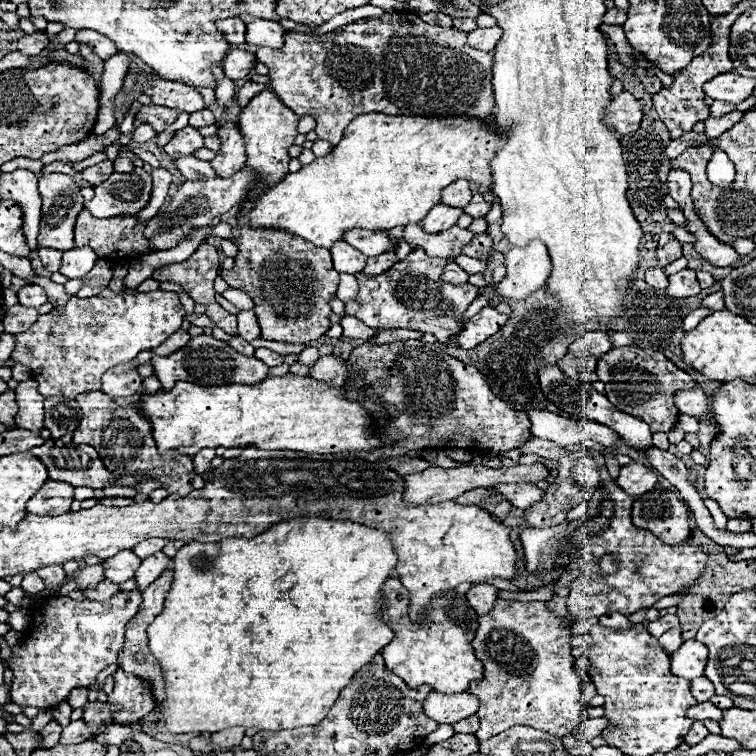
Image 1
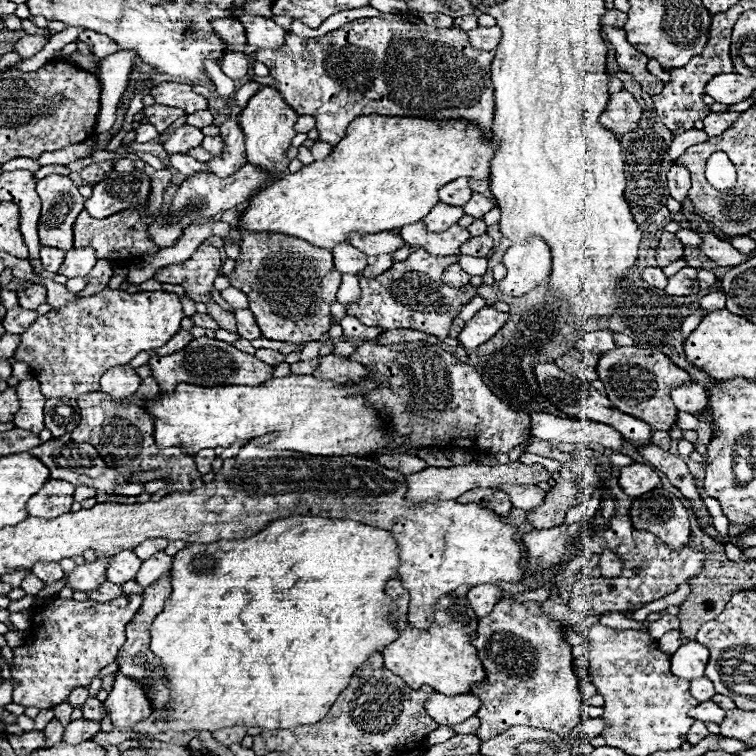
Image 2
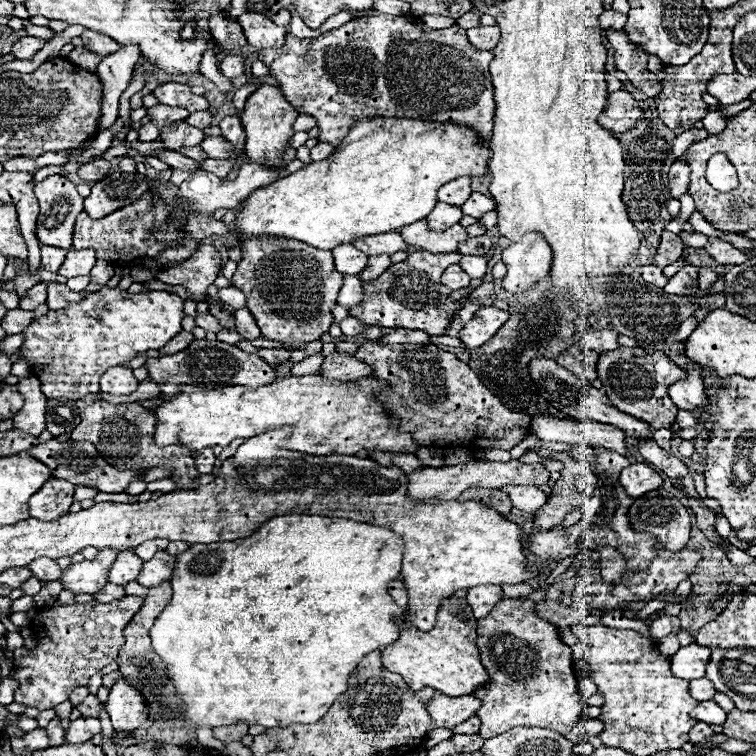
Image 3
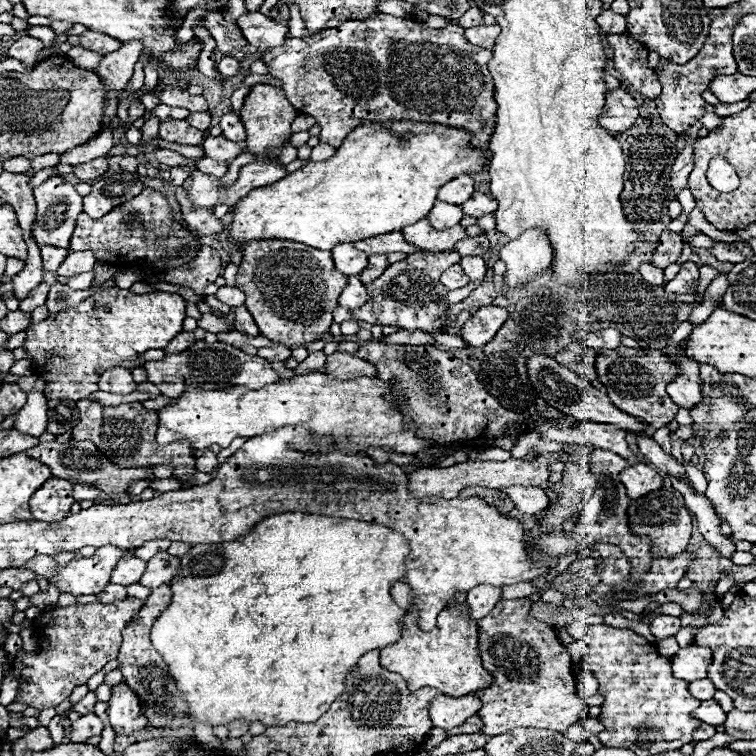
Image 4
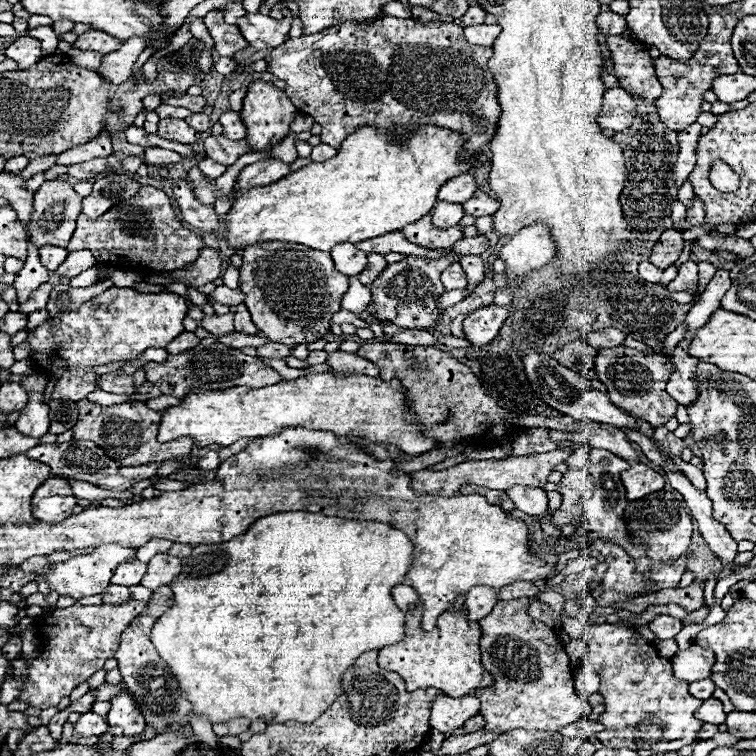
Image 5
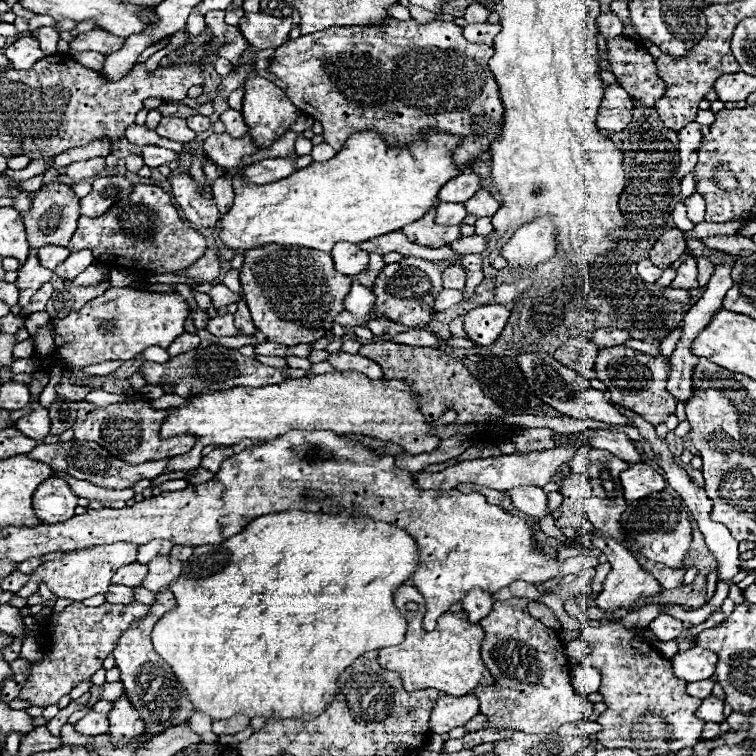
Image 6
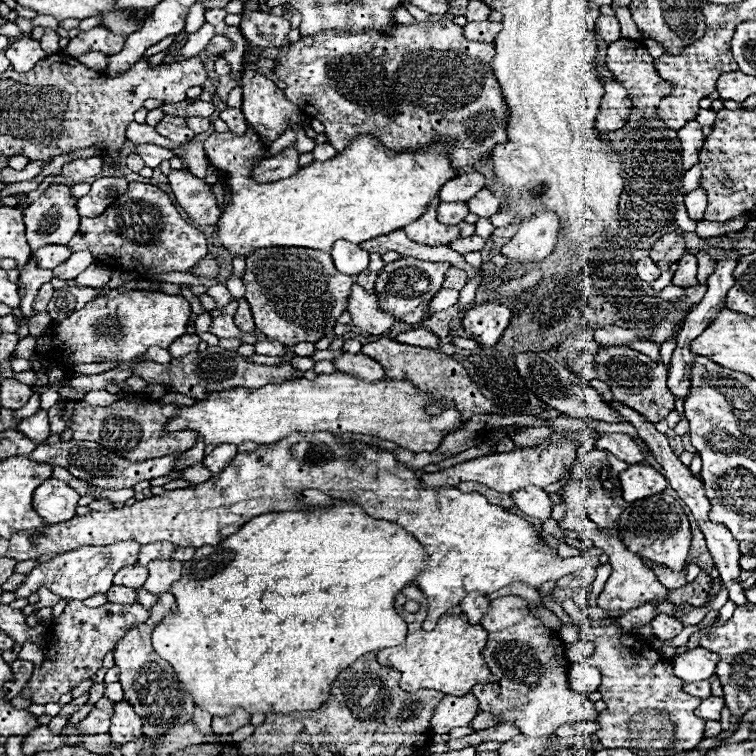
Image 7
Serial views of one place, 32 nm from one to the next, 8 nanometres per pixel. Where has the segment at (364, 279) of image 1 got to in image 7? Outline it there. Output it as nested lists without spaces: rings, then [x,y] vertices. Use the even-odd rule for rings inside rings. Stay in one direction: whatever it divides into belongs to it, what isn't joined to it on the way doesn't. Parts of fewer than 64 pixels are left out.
[[[400,258],[386,264],[376,278],[376,296],[380,310],[386,310],[398,322],[406,324],[420,324],[422,320],[430,318],[430,302],[434,294],[442,288],[444,272],[448,268],[450,266],[446,266],[446,262],[422,262],[418,258]]]

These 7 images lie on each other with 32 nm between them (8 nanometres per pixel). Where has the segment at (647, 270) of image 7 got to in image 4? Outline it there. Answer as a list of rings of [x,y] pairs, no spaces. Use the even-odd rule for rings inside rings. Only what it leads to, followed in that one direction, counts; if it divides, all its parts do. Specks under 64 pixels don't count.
[[[642,264],[642,266],[640,266],[640,274],[642,274],[642,278],[644,278],[646,282],[650,282],[650,284],[656,284],[656,286],[664,286],[664,284],[666,284],[662,270],[660,270],[660,268],[654,268],[652,264]]]

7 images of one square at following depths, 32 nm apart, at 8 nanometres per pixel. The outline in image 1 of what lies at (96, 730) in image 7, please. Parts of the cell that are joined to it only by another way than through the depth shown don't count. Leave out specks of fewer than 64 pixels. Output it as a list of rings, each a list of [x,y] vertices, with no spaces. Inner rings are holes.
[[[82,720],[70,722],[68,726],[62,728],[62,734],[60,734],[62,744],[80,744],[80,742],[90,740],[90,738],[92,738],[92,734],[90,734],[88,726]]]

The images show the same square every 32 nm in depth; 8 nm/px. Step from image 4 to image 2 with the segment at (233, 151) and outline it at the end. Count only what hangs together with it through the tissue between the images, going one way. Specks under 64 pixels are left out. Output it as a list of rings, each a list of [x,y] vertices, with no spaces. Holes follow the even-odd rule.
[[[206,136],[204,142],[202,142],[202,148],[206,148],[208,152],[212,152],[214,156],[222,154],[222,146],[224,146],[224,142],[222,142],[220,136]]]

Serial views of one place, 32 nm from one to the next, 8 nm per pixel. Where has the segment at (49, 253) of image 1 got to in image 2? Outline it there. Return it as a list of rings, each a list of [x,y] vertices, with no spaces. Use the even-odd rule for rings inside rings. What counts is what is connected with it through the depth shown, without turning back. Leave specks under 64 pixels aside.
[[[48,246],[40,248],[42,266],[48,272],[58,272],[58,268],[62,266],[62,258],[64,258],[64,250],[54,250],[54,248],[48,248]]]

